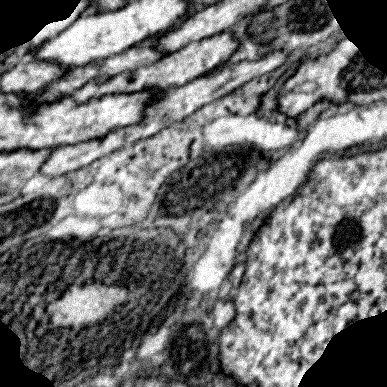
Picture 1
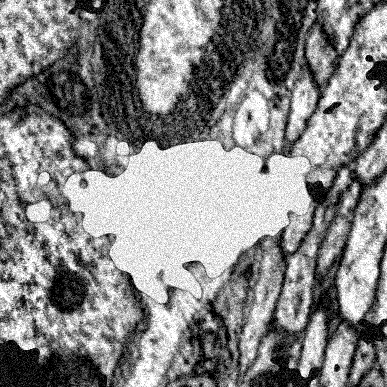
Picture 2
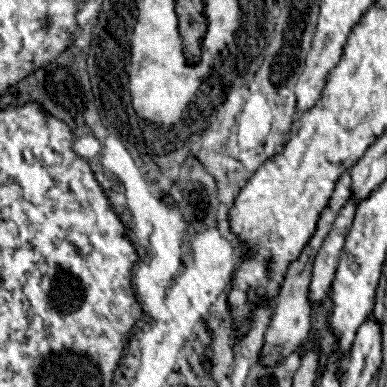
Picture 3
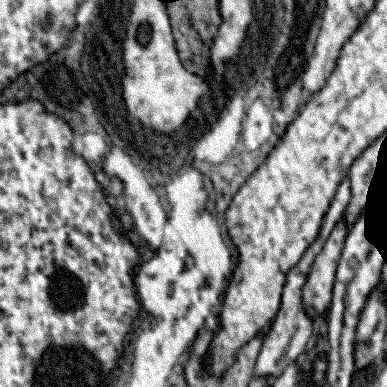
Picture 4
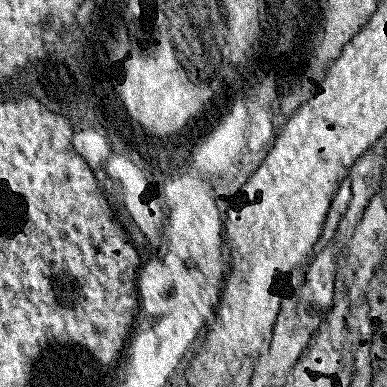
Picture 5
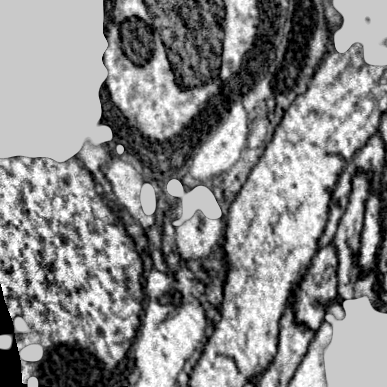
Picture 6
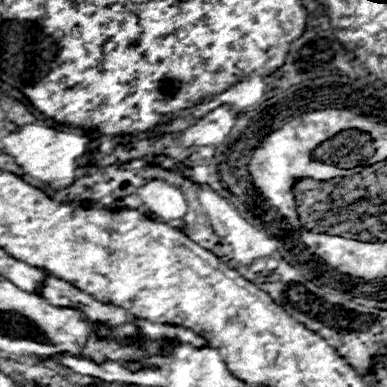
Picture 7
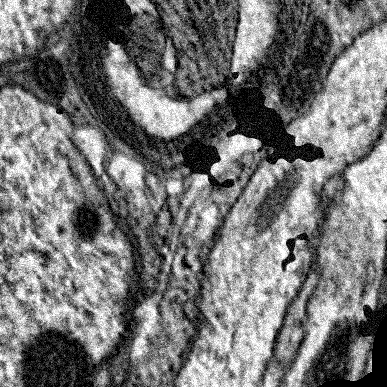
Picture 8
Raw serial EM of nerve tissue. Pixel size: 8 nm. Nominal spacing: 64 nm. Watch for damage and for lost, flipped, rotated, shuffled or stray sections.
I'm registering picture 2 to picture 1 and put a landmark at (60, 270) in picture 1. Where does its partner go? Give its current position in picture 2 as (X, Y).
(214, 41)

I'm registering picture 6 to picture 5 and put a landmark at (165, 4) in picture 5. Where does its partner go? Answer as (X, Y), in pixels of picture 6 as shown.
(156, 6)

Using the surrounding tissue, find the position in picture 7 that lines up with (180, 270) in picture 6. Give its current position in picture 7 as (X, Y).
(119, 174)

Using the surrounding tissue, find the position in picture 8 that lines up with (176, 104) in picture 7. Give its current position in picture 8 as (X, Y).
(105, 214)

